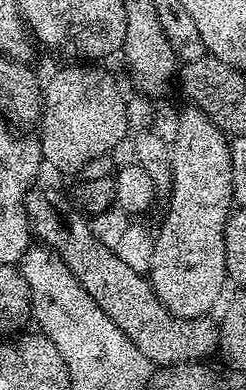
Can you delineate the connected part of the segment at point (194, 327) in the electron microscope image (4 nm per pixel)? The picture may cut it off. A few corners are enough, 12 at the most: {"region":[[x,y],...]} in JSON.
{"region":[[41,189],[32,234],[158,368],[217,355],[212,318],[168,311],[153,284],[64,219]]}

